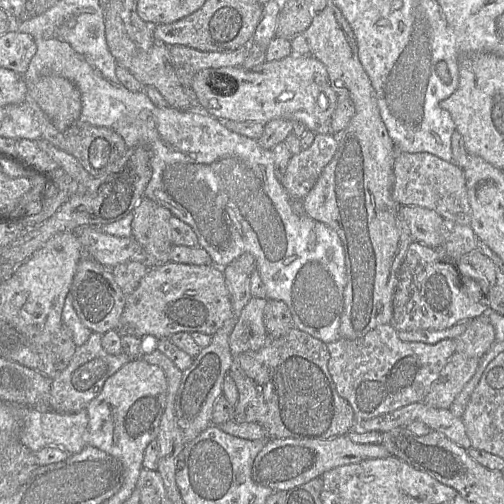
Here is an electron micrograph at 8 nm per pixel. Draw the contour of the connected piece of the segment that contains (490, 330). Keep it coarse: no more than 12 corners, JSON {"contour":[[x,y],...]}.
{"contour":[[485,315],[468,321],[455,352],[481,359],[496,343]]}

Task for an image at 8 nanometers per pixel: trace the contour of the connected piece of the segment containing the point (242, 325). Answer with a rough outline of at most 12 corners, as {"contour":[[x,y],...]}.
{"contour":[[251,297],[229,337],[233,358],[261,349],[267,298]]}

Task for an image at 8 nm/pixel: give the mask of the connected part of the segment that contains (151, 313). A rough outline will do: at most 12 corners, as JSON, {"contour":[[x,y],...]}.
{"contour":[[167,262],[126,297],[121,334],[213,336],[223,268]]}

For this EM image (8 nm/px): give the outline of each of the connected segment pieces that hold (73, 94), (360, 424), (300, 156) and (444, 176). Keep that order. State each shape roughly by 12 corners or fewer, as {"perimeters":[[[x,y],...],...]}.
{"perimeters":[[[43,76],[29,96],[61,132],[79,119],[81,94]],[[411,403],[352,430],[383,433],[413,422],[426,424],[466,450],[471,442],[461,418],[448,409]],[[316,134],[293,155],[280,182],[303,200],[337,150],[332,134]],[[398,153],[392,198],[471,222],[462,168],[430,153]]]}

